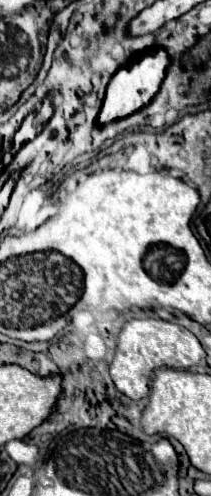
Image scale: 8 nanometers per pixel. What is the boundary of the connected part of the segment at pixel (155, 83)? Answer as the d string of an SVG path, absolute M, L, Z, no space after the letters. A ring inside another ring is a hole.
M165 49L145 51L145 53L129 59L129 63L125 63L125 67L121 67L117 71L117 75L113 75L113 79L109 81L107 91L105 91L105 99L101 105L101 115L97 115L97 123L107 125L111 121L129 117L131 113L143 109L157 95L167 67L169 67L169 55Z

